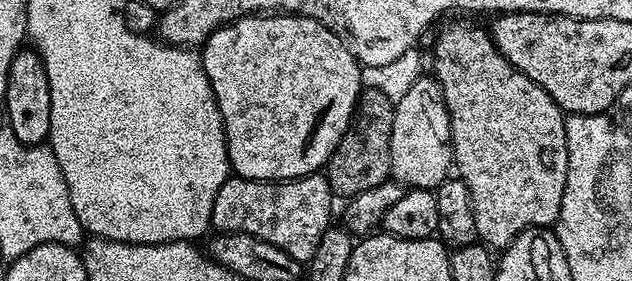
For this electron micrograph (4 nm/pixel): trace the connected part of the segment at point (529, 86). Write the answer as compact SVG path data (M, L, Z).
M452 23L448 28L441 30L435 38L434 52L436 51L436 72L434 78L440 84L444 94L444 108L448 110L450 125L452 126L452 157L455 170L459 178L464 180L464 184L470 189L470 201L474 209L474 225L479 242L492 249L503 249L509 247L527 227L551 228L556 220L560 218L562 209L562 193L566 189L566 169L568 168L568 146L566 145L566 118L565 112L560 110L560 106L554 102L549 95L530 77L526 77L513 65L507 57L496 47L491 34L480 27L475 27L472 23Z

